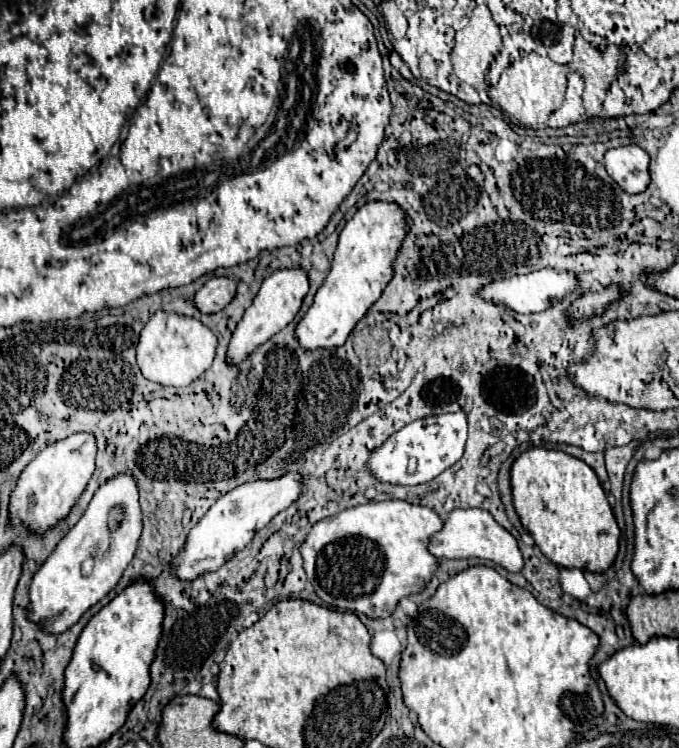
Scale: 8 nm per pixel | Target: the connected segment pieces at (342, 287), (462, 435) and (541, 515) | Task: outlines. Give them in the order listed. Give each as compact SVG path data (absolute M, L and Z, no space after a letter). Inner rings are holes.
M369 201L357 209L339 233L339 245L327 279L319 287L313 305L297 325L295 333L305 349L329 349L345 343L357 321L365 317L367 309L389 285L397 253L407 231L407 213L397 203Z
M447 413L447 415L431 415L419 421L409 423L399 433L391 435L375 453L371 455L371 473L379 481L387 481L393 485L421 485L435 479L439 473L455 465L465 449L467 441L467 413Z
M531 447L511 465L511 493L523 527L551 563L597 573L611 567L619 549L619 527L587 463L557 449Z

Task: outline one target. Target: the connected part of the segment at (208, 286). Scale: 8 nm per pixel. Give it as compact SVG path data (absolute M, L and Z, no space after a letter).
M213 277L197 291L195 305L201 313L217 313L233 301L237 287L239 281L231 277Z

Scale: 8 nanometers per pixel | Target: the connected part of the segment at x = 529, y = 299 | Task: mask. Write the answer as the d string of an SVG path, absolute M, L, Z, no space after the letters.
M541 269L529 275L515 275L511 279L503 279L503 281L495 281L489 287L481 289L481 297L493 303L501 303L517 313L535 313L535 311L543 311L547 309L551 303L555 303L555 299L561 299L563 295L567 295L569 291L573 291L577 279L569 273L557 273L553 269Z

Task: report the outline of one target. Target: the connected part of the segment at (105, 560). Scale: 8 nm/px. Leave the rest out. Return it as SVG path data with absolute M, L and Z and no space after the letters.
M119 473L107 479L93 495L79 523L59 541L49 559L33 575L29 587L29 619L41 623L51 633L63 633L79 617L103 599L119 581L133 559L141 535L141 509L137 479Z

